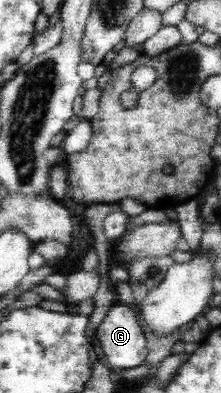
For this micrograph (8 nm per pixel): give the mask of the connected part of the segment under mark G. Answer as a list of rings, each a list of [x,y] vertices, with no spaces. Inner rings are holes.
[[[116,300],[91,342],[103,350],[110,369],[131,369],[143,365],[147,358],[144,330],[136,311]]]

